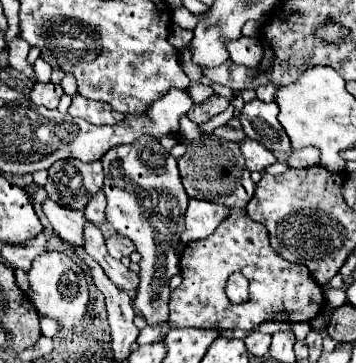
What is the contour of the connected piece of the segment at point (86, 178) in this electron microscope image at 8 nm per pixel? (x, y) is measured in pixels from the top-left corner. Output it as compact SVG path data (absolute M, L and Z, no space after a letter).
M57 160L49 168L49 180L45 190L51 200L61 206L83 210L85 202L103 188L103 168L101 162L81 162L81 160Z

